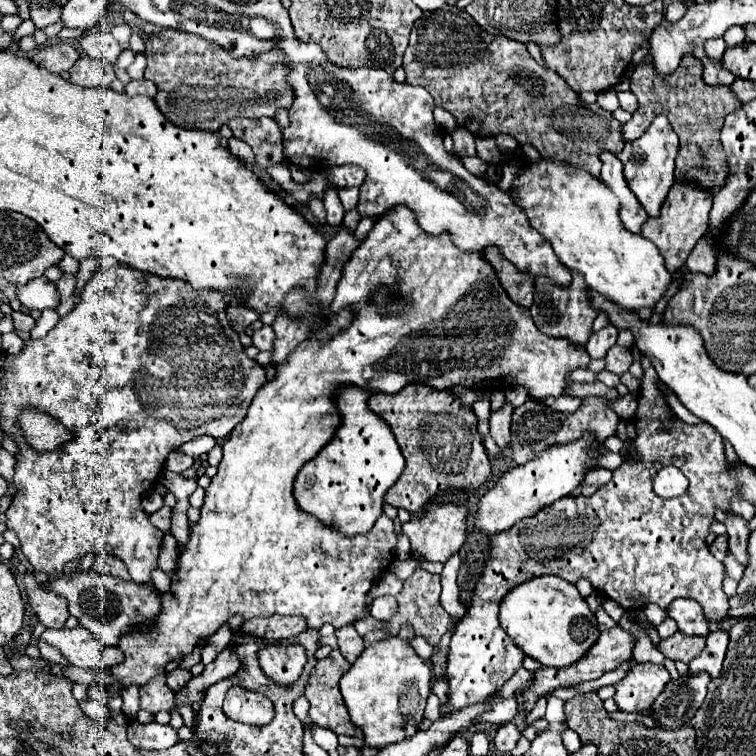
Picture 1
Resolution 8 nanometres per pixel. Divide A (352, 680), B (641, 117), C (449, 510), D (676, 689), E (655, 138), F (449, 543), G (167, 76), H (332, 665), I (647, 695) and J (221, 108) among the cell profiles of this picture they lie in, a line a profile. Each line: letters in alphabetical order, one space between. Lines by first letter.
A
B
C F
D
E
G J
H
I

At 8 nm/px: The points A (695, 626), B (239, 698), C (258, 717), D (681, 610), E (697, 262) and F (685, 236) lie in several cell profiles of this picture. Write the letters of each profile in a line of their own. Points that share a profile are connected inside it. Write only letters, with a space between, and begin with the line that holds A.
A D
B C
E
F

